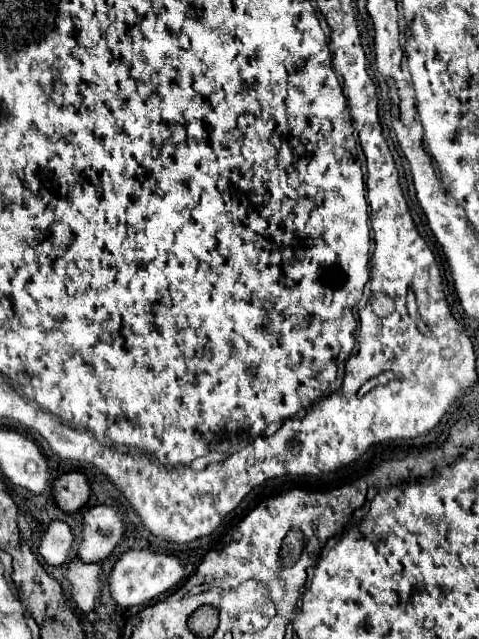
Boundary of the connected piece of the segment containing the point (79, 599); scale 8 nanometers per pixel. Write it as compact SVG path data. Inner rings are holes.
M79 558L67 564L65 578L71 584L71 600L83 612L95 608L95 600L99 596L99 572L101 572L99 564L85 564Z

